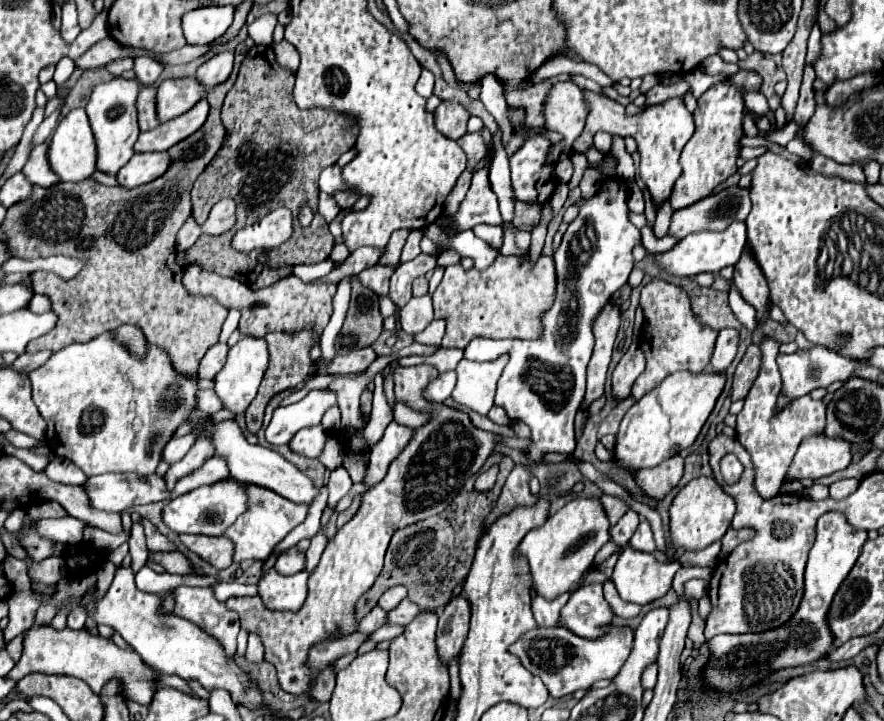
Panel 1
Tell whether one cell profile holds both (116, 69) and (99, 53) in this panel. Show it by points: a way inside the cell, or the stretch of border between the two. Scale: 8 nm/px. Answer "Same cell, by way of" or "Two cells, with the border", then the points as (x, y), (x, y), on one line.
Two cells, with the border (106, 67), (107, 65), (110, 65), (111, 63), (114, 63), (116, 60), (119, 59), (134, 59)

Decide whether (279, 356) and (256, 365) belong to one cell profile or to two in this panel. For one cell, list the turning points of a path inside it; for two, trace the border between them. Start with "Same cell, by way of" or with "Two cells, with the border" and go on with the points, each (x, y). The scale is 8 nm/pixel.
Two cells, with the border (245, 412), (248, 406), (255, 400), (264, 374), (269, 366), (269, 348), (265, 337)

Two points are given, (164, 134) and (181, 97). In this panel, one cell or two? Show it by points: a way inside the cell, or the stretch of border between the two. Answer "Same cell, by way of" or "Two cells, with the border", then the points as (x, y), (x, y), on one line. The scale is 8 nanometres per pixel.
Two cells, with the border (161, 123), (169, 122), (189, 112), (190, 108), (193, 108), (202, 98), (205, 98)

